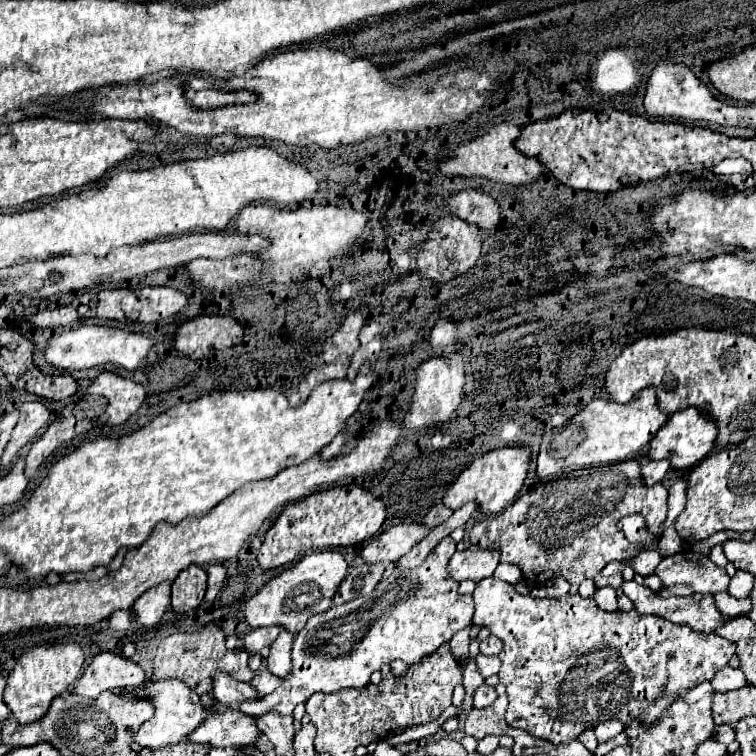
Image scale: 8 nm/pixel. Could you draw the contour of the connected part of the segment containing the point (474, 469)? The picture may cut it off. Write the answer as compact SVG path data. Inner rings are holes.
M513 445L513 447L501 447L483 453L477 457L453 483L453 487L445 493L443 503L451 507L453 511L465 505L467 501L475 499L485 513L499 513L503 511L509 503L513 503L515 495L521 491L523 481L527 477L531 463L531 449L527 445Z

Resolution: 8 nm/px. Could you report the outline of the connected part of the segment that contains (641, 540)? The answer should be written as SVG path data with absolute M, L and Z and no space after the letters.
M629 515L629 517L623 517L617 527L623 531L623 535L627 537L629 543L637 543L641 545L643 551L651 551L651 549L657 549L659 545L659 539L657 535L651 535L647 531L647 525L645 525L645 519L641 515Z

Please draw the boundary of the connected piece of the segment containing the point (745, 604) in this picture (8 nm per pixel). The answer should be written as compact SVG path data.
M717 593L715 595L715 603L717 603L717 607L719 607L721 613L731 615L731 617L743 615L743 613L747 613L751 609L751 599L749 597L747 599L733 599L727 593Z

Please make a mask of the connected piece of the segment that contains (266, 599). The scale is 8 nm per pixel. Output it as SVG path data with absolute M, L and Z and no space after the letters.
M335 549L307 553L291 569L283 571L279 577L271 579L267 585L263 585L247 601L247 605L243 609L243 617L249 623L249 627L253 627L253 629L281 625L291 633L299 633L311 615L317 615L317 613L329 609L331 599L337 593L337 587L345 573L347 573L347 561L345 561L343 553L339 553Z

